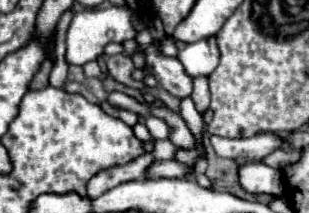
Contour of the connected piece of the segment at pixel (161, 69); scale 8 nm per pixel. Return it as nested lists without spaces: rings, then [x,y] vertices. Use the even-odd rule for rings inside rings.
[[[128,39],[122,43],[124,55],[132,57],[134,53],[142,53],[146,65],[152,67],[152,75],[156,81],[174,97],[188,97],[192,93],[192,77],[184,73],[182,63],[176,57],[166,57],[158,49],[158,45],[140,47],[136,39]]]

